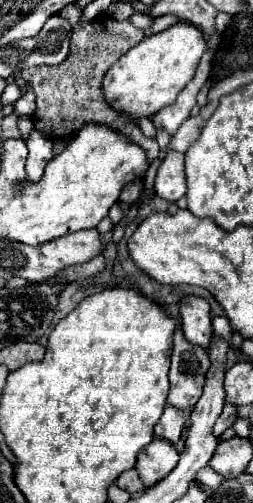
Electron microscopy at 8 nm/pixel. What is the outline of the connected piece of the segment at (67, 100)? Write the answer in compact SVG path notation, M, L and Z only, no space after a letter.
M112 17L100 19L100 21L86 21L72 25L72 49L64 65L58 67L32 67L24 69L22 77L28 79L36 93L38 109L30 117L34 127L42 133L52 133L52 129L72 129L73 134L80 130L82 123L94 123L94 125L107 125L124 133L130 141L138 143L146 155L148 165L158 157L158 143L156 139L144 137L140 127L136 127L132 121L128 121L126 115L120 115L112 111L112 107L104 101L100 81L106 75L106 71L114 65L114 61L126 53L130 47L140 43L146 37L146 33L138 27L134 27L130 21L116 21Z

